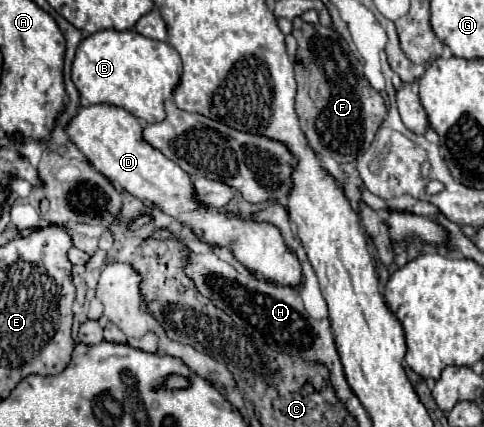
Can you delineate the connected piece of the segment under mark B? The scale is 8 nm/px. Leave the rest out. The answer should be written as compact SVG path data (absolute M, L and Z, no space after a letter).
M106 29L80 43L72 65L72 83L90 105L106 103L122 107L150 125L166 119L164 101L172 97L180 73L182 59L168 43L148 39L136 31Z

